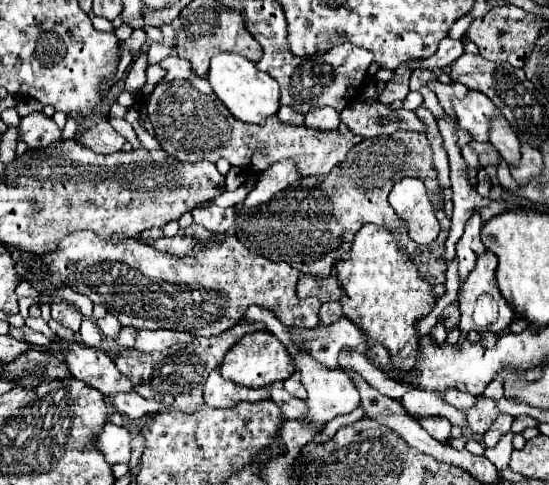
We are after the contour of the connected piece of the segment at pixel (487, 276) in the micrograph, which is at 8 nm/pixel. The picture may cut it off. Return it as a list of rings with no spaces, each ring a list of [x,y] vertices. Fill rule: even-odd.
[[[485,251],[483,255],[477,257],[475,269],[469,273],[467,281],[461,285],[461,293],[459,293],[459,311],[461,311],[459,329],[461,329],[461,333],[469,333],[471,329],[501,333],[503,329],[509,327],[513,311],[499,293],[499,287],[495,281],[495,269],[497,269],[497,257],[491,251]]]

